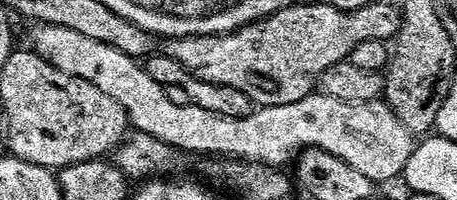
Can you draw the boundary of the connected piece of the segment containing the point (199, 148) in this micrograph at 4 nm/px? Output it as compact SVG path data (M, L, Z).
M38 23L34 28L37 29L33 32L32 51L59 70L111 94L123 106L136 131L151 134L151 138L159 138L159 142L167 142L183 153L198 152L201 158L238 158L285 166L302 150L318 148L335 154L335 158L343 158L347 166L355 166L355 170L375 182L393 180L396 176L398 179L407 162L411 162L415 137L381 100L348 104L314 94L303 98L303 102L291 102L291 106L258 107L247 118L227 118L227 114L211 114L211 110L199 110L194 104L171 102L165 87L155 82L134 57L115 50L115 46L97 42L95 38L83 38L75 30L54 24Z

